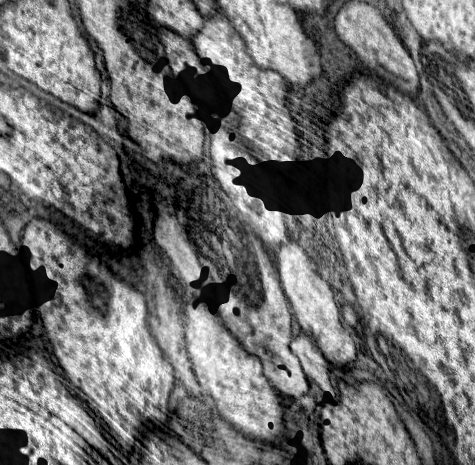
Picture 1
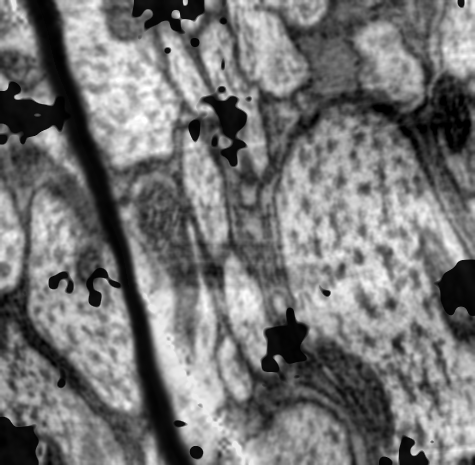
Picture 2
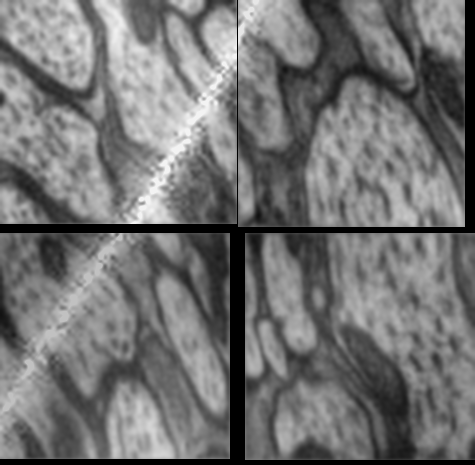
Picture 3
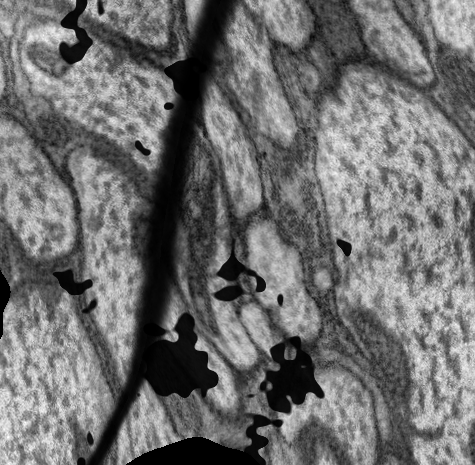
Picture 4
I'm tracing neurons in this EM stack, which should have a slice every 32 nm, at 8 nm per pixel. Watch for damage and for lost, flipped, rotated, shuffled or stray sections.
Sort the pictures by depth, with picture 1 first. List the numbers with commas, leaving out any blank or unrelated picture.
1, 3, 4, 2

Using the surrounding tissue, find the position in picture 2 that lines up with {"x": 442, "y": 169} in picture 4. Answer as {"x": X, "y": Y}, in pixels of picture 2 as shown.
{"x": 388, "y": 199}

